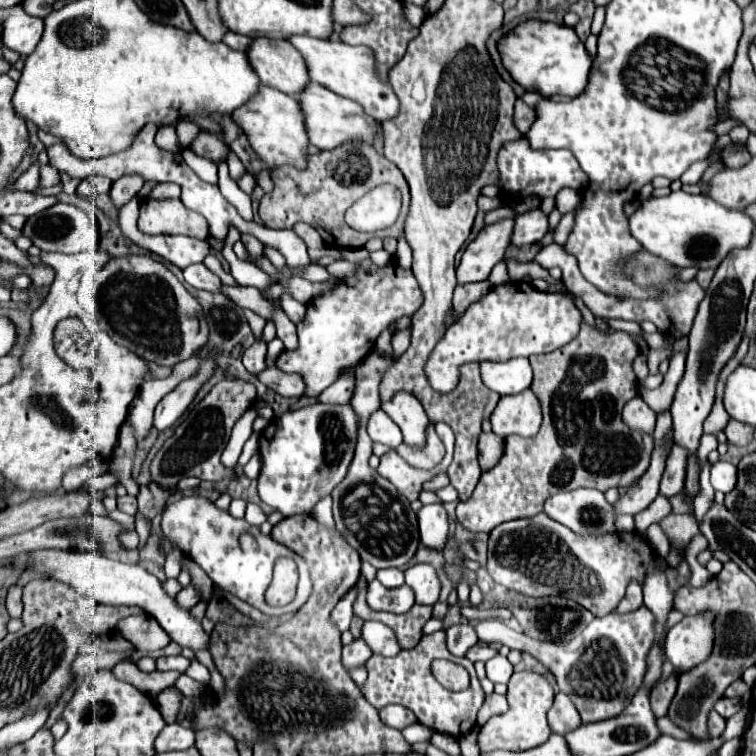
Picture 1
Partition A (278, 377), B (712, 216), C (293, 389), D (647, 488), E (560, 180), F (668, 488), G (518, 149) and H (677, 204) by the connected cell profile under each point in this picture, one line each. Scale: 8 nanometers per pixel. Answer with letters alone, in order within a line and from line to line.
A C
B H
D
E G
F

